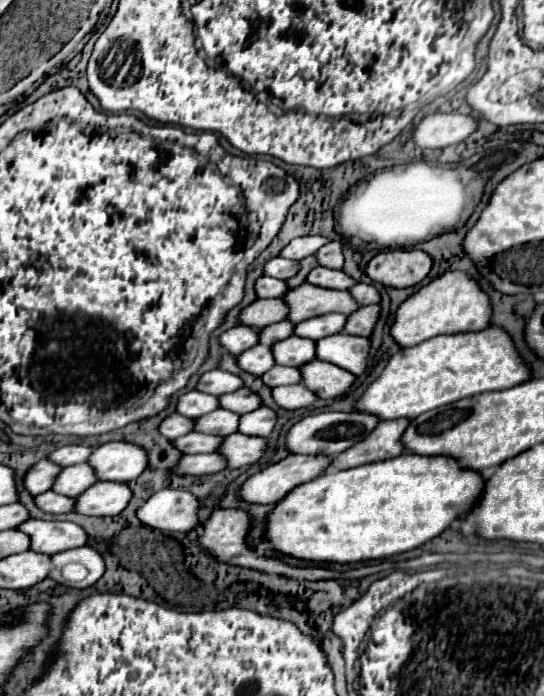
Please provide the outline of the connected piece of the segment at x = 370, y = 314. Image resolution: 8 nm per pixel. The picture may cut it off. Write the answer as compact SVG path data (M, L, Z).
M367 305L361 307L359 311L355 311L355 315L347 317L347 327L345 331L351 335L361 335L361 337L369 337L379 321L381 315L381 305Z

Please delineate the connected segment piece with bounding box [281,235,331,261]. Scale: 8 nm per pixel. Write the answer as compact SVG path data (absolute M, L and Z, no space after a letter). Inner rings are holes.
M311 235L311 237L299 237L299 239L293 239L283 251L281 251L281 257L287 257L287 259L295 259L295 261L301 261L309 255L315 255L315 251L319 251L323 245L327 245L331 239L323 237L323 235Z

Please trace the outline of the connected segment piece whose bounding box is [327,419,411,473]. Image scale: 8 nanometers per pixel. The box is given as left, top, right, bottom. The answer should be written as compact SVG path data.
M391 419L391 421L381 421L379 427L363 441L357 443L355 447L347 449L343 455L337 455L333 463L329 465L331 471L343 471L351 469L357 465L373 463L373 461L383 461L391 459L397 455L403 455L403 433L409 427L411 419Z

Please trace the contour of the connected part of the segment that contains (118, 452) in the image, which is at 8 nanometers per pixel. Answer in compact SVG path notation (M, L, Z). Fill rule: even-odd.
M111 441L95 449L89 465L101 481L127 483L137 479L147 469L147 457L147 451L135 443Z

